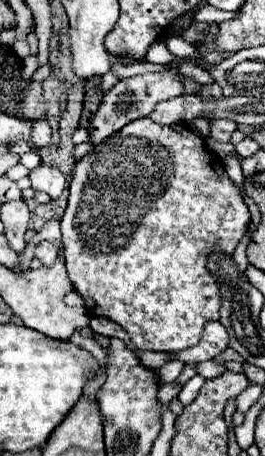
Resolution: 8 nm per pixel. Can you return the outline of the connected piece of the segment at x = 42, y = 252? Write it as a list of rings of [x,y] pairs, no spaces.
[[[42,241],[42,243],[36,245],[36,257],[40,259],[42,265],[52,265],[56,261],[56,257],[58,257],[58,249],[50,241]]]

